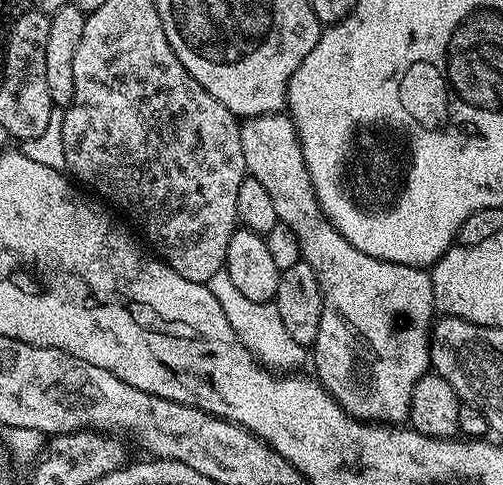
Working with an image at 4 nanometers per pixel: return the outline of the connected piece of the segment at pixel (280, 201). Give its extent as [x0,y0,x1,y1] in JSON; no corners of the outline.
[239,112,436,426]

